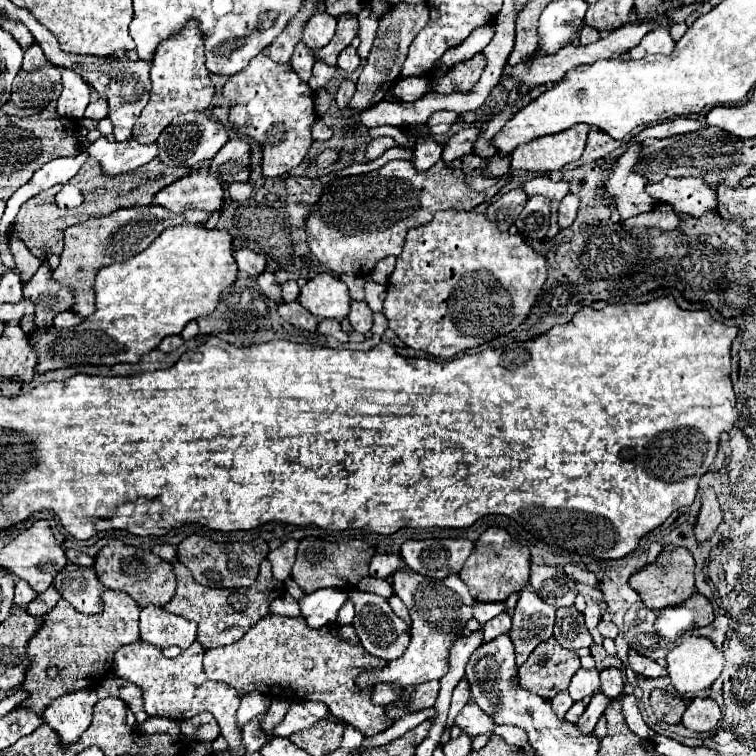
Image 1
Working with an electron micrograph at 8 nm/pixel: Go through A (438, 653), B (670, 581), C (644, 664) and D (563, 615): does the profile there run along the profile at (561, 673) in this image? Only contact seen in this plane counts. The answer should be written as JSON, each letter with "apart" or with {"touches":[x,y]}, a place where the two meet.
{"A":"apart","B":"apart","C":"apart","D":{"touches":[561,645]}}

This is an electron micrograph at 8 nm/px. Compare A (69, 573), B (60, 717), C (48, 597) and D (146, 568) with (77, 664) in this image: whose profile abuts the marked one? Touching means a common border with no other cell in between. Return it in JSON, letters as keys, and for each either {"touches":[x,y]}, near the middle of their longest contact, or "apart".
{"A":{"touches":[83,611]},"B":{"touches":[66,694]},"C":{"touches":[52,608]},"D":{"touches":[128,595]}}

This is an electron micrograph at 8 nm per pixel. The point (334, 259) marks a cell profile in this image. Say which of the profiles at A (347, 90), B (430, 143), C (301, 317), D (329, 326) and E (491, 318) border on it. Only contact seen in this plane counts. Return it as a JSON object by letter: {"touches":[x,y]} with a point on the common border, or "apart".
{"A":"apart","B":{"touches":[425,169]},"C":"apart","D":"apart","E":{"touches":[427,223]}}

